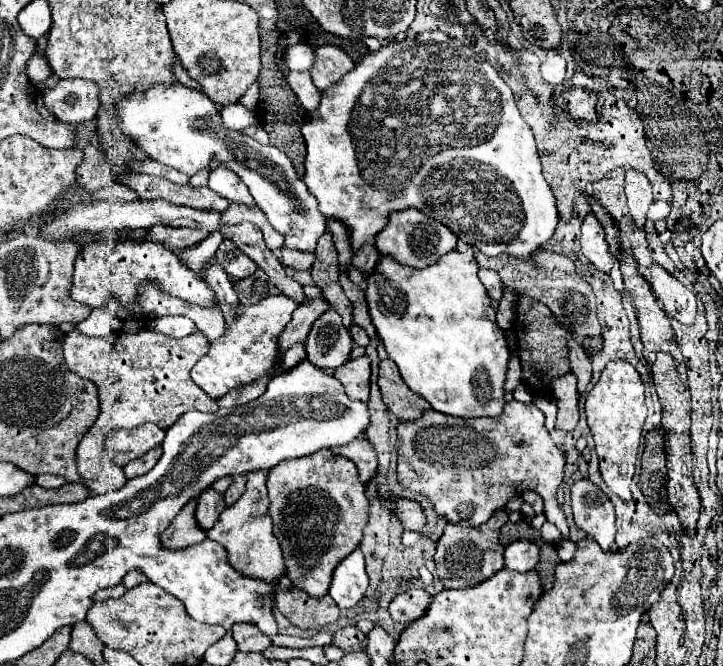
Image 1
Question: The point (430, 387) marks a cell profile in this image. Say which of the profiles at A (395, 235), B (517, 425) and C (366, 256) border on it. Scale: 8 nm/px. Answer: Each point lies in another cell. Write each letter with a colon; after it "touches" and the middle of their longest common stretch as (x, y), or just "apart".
A: touches (412, 266)
B: touches (469, 417)
C: touches (373, 267)

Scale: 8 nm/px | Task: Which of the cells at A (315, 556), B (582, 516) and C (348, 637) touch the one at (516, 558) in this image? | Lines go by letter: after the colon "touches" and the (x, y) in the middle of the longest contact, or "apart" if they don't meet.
A: apart
B: apart
C: apart

